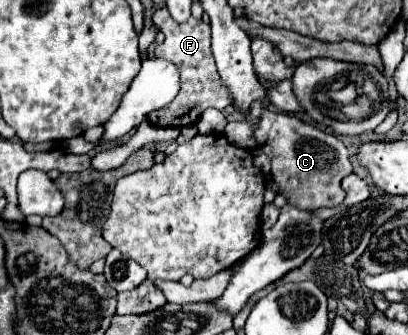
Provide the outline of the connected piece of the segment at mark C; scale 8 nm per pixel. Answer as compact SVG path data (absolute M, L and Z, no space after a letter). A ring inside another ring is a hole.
M262 109L258 125L254 125L254 139L270 157L272 181L290 205L312 211L318 207L336 207L344 201L340 181L352 171L352 163L346 145L336 135L308 125L296 115Z

